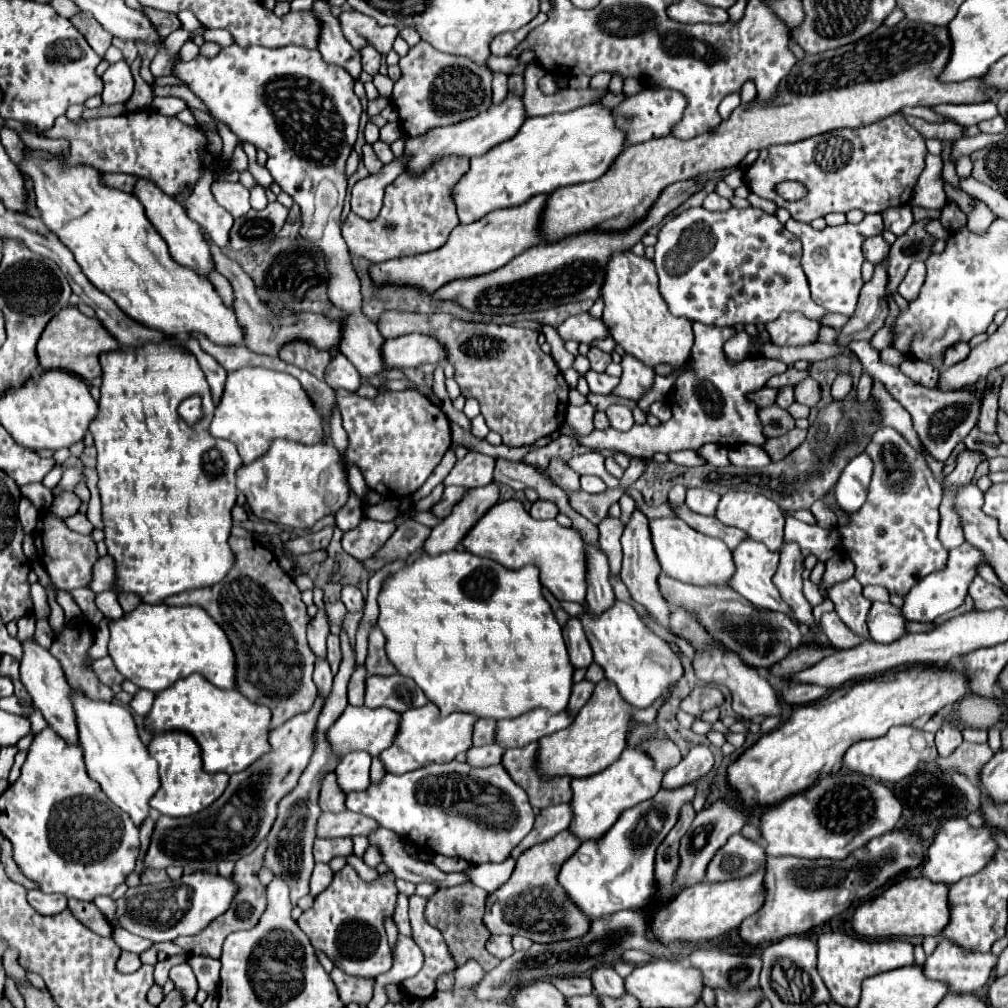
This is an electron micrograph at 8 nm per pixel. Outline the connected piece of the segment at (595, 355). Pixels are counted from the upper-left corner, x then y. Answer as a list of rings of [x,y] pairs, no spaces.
[[[595,347],[589,351],[587,357],[589,357],[589,361],[591,361],[591,369],[597,371],[597,373],[603,373],[605,367],[611,363],[611,355],[605,353],[605,351],[599,351],[599,349],[595,349]]]

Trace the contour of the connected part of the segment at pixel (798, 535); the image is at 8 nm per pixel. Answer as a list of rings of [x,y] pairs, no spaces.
[[[787,517],[783,537],[783,545],[797,541],[801,549],[808,549],[819,561],[827,561],[829,557],[837,555],[839,549],[837,529],[821,529],[819,525],[807,525],[793,517]]]

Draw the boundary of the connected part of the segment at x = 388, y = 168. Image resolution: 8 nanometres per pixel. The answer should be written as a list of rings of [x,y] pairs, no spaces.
[[[407,155],[395,157],[391,163],[383,165],[377,175],[369,175],[357,181],[351,189],[351,211],[363,219],[375,219],[381,211],[383,191],[407,169]]]

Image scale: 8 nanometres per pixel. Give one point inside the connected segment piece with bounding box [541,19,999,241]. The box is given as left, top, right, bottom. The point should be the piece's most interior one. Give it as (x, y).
(847, 87)

